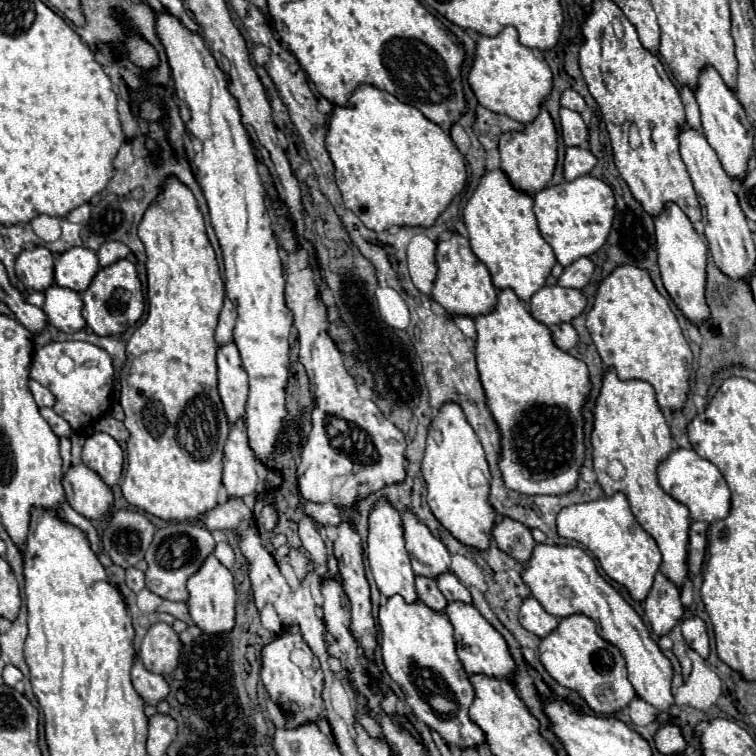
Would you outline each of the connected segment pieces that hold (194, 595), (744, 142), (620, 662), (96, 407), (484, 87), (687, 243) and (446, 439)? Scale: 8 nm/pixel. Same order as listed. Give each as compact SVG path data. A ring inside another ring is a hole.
M210 554L200 570L188 578L188 612L192 622L208 632L208 634L220 634L234 628L234 604L236 604L236 590L234 590L234 578L232 572L214 556Z
M708 66L700 74L698 90L696 90L696 100L698 100L698 106L700 106L702 130L704 130L704 136L706 136L708 144L718 154L720 164L726 170L726 174L730 178L734 178L734 180L742 180L744 174L746 174L748 158L754 152L754 148L752 148L754 130L752 130L752 124L748 122L748 116L746 116L744 108L740 106L736 94L724 84L720 74L714 68Z
M572 614L562 618L556 630L552 630L552 634L542 640L538 652L548 674L558 684L576 690L596 714L614 714L628 706L630 700L636 696L626 676L624 656L614 644L598 636L594 620L584 614Z
M48 342L46 346L36 348L30 366L30 378L38 380L54 394L54 412L60 414L72 430L80 430L90 424L90 420L96 420L108 412L112 376L114 368L110 354L88 342Z
M506 26L496 38L480 36L468 82L484 108L530 124L552 92L552 70L546 60L538 58L530 48L518 42L514 26Z
M666 204L664 212L654 218L656 224L656 246L658 246L658 266L662 274L662 284L678 310L694 324L700 326L700 322L708 320L708 304L706 304L706 258L708 248L704 240L694 230L692 222L686 218L686 214L676 204Z
M446 402L444 406L440 406L438 414L430 420L422 474L428 484L428 506L432 508L434 516L442 522L442 526L448 528L452 536L462 544L486 550L492 542L490 528L496 522L496 512L488 502L490 470L480 440L456 402ZM472 470L480 470L486 482L476 486L470 484Z

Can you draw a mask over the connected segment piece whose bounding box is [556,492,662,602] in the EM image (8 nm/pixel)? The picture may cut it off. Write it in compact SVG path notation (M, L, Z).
M622 492L610 498L566 506L564 510L560 510L556 524L560 536L586 546L600 562L600 568L606 572L606 576L622 584L634 600L642 602L648 596L662 556L654 538L648 532L644 532L644 528L636 522L630 504Z

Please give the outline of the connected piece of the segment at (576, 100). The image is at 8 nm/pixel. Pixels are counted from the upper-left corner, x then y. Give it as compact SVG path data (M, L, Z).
M564 90L560 104L562 104L564 108L570 108L570 110L574 110L574 112L582 112L582 110L586 108L586 102L584 102L584 98L582 98L582 96L580 96L576 90Z

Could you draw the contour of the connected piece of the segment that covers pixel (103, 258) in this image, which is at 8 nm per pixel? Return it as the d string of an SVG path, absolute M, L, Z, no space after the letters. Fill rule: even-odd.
M106 242L98 250L100 266L110 266L112 262L118 262L120 258L128 258L128 256L130 256L130 248L122 242Z

